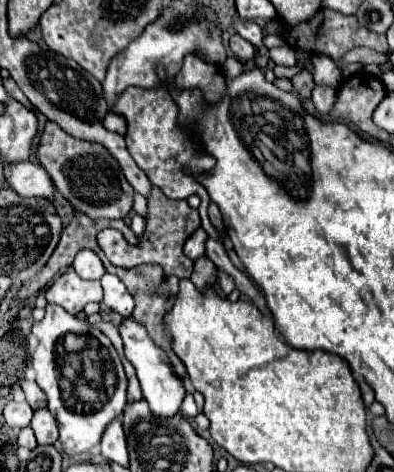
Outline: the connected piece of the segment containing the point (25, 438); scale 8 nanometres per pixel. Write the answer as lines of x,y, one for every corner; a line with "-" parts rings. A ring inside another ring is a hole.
27,426
27,428
23,428
19,434
17,434
17,444
19,446
25,446
25,448
33,448
33,446
37,446
37,440
35,440
35,434
33,434
33,430

